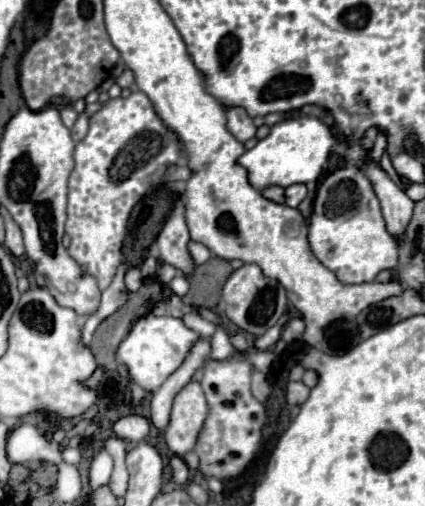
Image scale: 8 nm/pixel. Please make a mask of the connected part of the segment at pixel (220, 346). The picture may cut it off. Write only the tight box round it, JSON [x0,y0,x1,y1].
[210,325,236,359]

